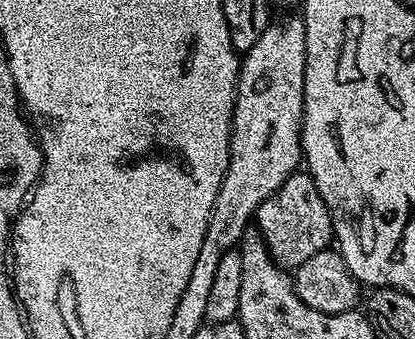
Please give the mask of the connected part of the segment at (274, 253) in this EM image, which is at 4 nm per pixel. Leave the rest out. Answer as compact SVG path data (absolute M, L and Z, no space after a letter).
M306 172L291 174L276 193L270 194L259 204L256 211L256 229L262 235L270 258L280 267L296 268L304 260L327 249L334 236L330 209L318 194L314 179Z

